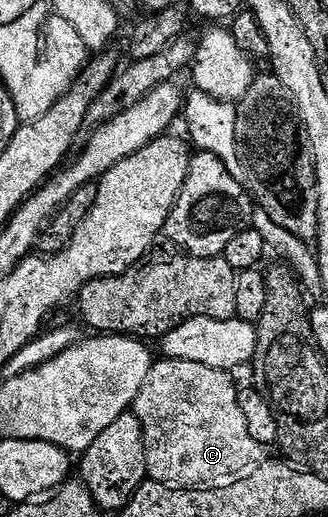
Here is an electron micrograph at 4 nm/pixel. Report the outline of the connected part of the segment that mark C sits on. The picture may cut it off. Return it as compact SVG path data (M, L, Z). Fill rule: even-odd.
M163 358L152 365L133 407L133 413L141 420L145 464L150 481L176 490L218 488L231 486L262 471L269 454L261 444L257 444L257 440L253 440L249 432L249 423L239 403L240 387L235 386L231 378L234 377L228 371L193 364L189 360Z

